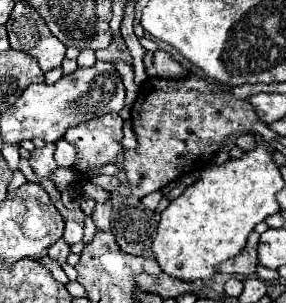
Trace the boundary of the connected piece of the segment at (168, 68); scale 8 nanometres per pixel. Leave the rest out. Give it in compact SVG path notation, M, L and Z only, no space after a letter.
M156 50L154 52L154 64L148 68L150 78L168 78L168 80L180 80L188 76L188 70L184 70L176 60L172 60L166 52Z

